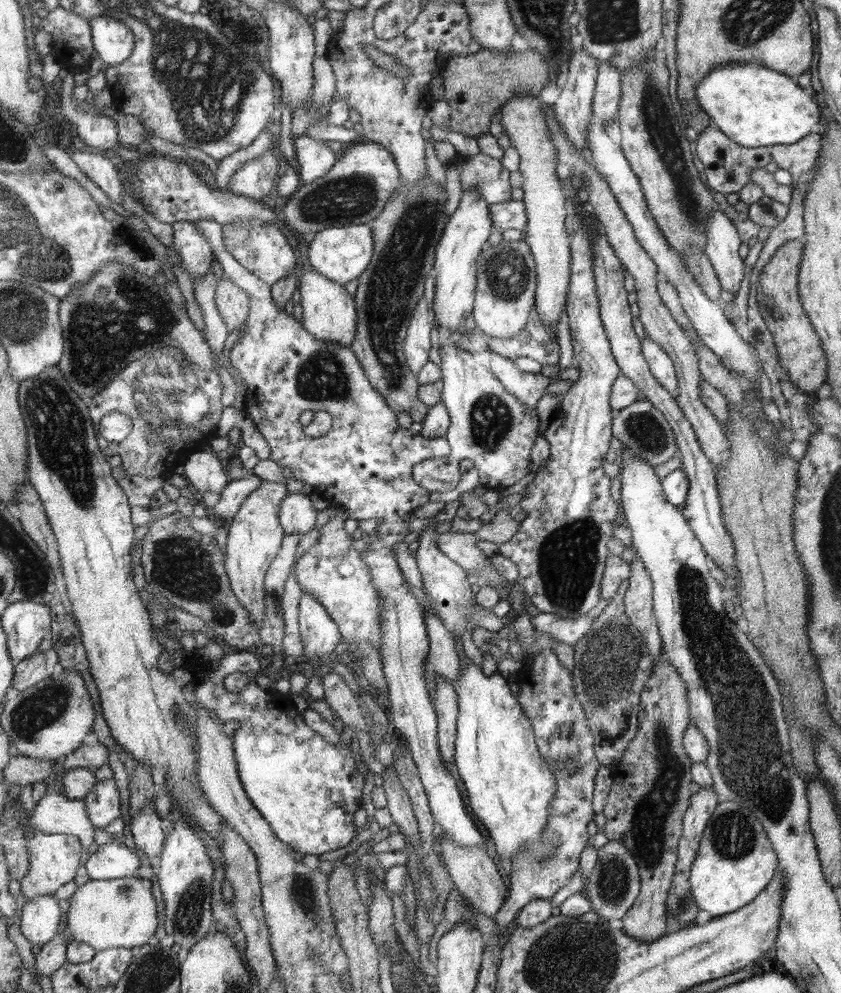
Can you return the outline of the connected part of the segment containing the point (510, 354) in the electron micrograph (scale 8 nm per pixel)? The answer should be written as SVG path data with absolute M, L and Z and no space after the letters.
M535 308L531 310L530 321L518 337L502 340L489 339L492 353L512 360L518 357L532 358L544 366L559 364L558 340L555 330L544 324L542 316Z

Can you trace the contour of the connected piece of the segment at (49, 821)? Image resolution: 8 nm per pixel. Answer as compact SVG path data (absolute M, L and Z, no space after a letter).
M58 792L46 793L30 812L30 826L38 833L80 838L84 847L94 848L96 827L88 819L84 800L70 800Z

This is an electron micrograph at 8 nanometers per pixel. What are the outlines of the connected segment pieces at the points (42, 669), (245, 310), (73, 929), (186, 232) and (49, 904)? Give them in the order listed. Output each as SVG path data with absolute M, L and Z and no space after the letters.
M54 649L37 651L16 663L16 678L13 692L22 692L52 676L58 664L58 653Z
M224 278L215 290L215 300L218 313L228 331L242 329L250 317L250 296L236 286L235 282Z
M136 877L113 878L110 880L90 879L84 885L77 886L76 891L65 901L68 905L66 912L67 932L72 940L83 942L92 946L94 950L103 951L111 948L134 948L148 944L152 934L158 928L158 918L156 918L156 901L152 894L153 884Z
M194 222L172 223L174 248L182 258L181 266L192 278L206 276L214 260L214 249Z
M45 894L24 903L21 907L20 929L30 944L43 946L58 935L62 918L60 904L62 901L52 894Z

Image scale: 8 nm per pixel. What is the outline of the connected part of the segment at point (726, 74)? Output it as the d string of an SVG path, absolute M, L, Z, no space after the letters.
M736 63L712 70L697 88L700 107L706 111L717 129L736 144L746 147L791 145L802 141L812 132L812 126L820 122L820 108L804 90L794 84L783 72L774 72L754 63Z

